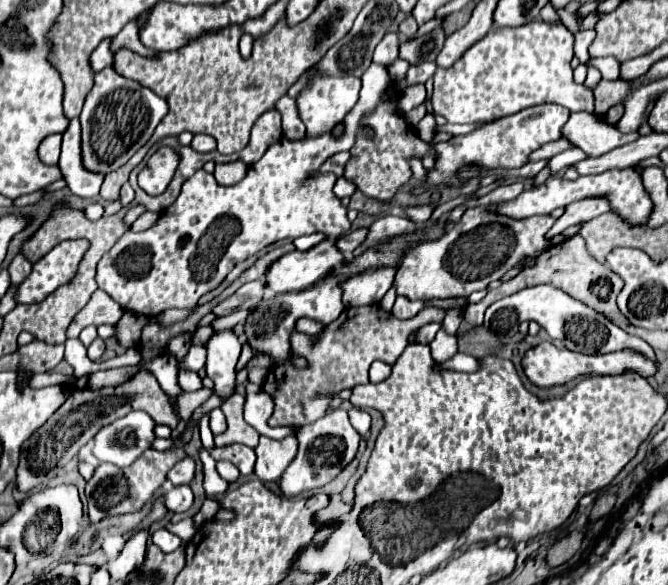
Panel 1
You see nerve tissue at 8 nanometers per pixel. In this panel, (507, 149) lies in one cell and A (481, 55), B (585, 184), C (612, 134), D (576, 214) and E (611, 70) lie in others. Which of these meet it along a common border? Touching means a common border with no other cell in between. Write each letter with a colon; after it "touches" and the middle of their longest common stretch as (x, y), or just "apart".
A: touches (525, 108)
B: apart
C: touches (564, 124)
D: apart
E: apart

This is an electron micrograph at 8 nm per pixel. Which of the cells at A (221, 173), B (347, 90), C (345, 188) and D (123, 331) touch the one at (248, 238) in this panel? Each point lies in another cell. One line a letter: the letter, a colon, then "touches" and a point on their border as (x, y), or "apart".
A: touches (231, 184)
B: touches (356, 101)
C: touches (333, 192)
D: touches (137, 313)

